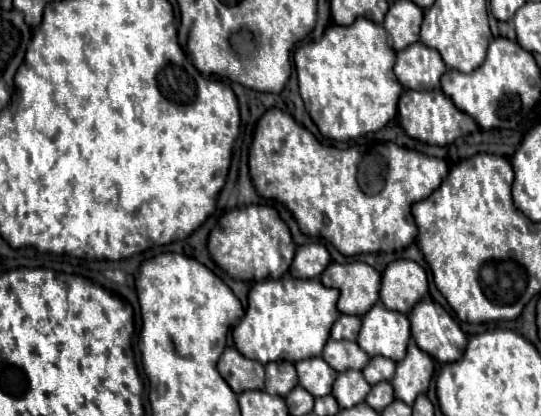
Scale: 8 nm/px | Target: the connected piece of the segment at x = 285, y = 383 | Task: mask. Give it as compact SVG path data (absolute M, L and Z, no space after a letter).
M274 361L266 365L266 391L286 395L298 383L296 369L288 361Z

